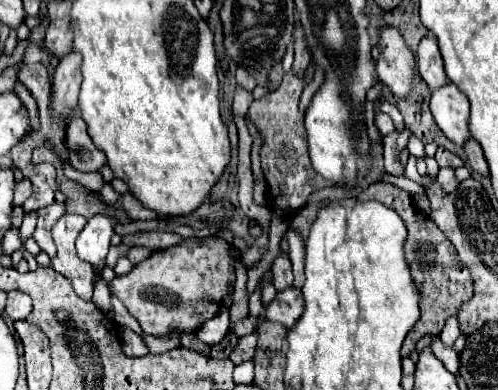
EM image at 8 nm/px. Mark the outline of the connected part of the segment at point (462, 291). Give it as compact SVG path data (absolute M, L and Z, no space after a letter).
M375 182L371 186L367 186L361 194L359 194L359 200L377 200L377 202L383 202L385 206L393 208L401 220L405 222L407 226L407 260L409 260L409 266L411 266L411 272L413 272L413 278L417 280L419 284L419 290L421 290L421 318L419 322L411 328L409 336L405 338L403 342L403 348L401 348L401 356L403 358L409 358L409 354L415 350L415 344L423 338L423 336L435 336L435 334L441 334L443 326L445 326L445 320L451 316L451 314L457 314L457 308L461 302L469 300L469 296L473 294L473 288L471 288L471 276L467 272L467 268L461 264L453 244L447 240L447 236L437 228L437 224L433 224L431 218L427 218L425 214L419 214L421 210L417 210L417 206L413 204L411 200L411 194L389 184L389 182Z

